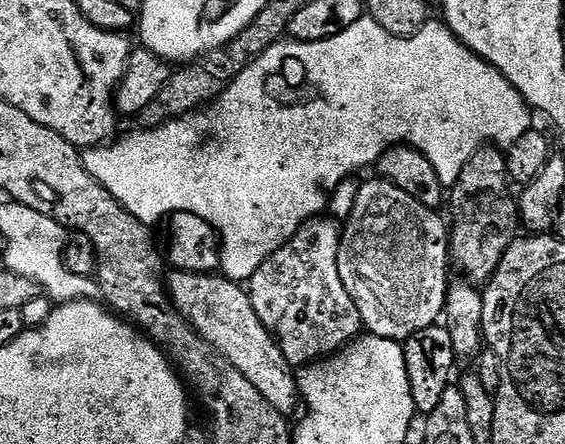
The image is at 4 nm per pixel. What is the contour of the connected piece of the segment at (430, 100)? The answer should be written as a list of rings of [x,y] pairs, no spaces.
[[[363,17],[326,40],[276,42],[251,63],[243,64],[236,79],[227,84],[225,91],[211,105],[170,120],[152,130],[137,129],[133,135],[121,134],[107,145],[87,148],[82,158],[86,173],[90,173],[90,177],[94,177],[98,185],[105,187],[138,221],[156,225],[159,219],[167,220],[173,211],[196,213],[198,217],[202,217],[202,221],[209,223],[220,238],[220,271],[224,278],[244,285],[252,280],[262,261],[266,261],[279,247],[286,245],[286,241],[290,241],[290,237],[298,233],[303,223],[309,223],[311,219],[327,212],[332,192],[340,183],[351,180],[356,175],[355,171],[360,171],[363,167],[371,168],[380,160],[380,154],[384,151],[403,145],[422,152],[426,161],[434,165],[441,185],[450,189],[458,181],[462,169],[466,169],[466,161],[470,161],[470,157],[474,157],[480,147],[488,144],[501,149],[512,147],[518,137],[533,130],[532,118],[534,112],[520,96],[518,89],[510,85],[508,78],[497,67],[491,67],[485,59],[478,57],[468,46],[461,43],[447,23],[429,21],[418,33],[403,36],[386,33],[386,29],[378,25],[378,21]]]

